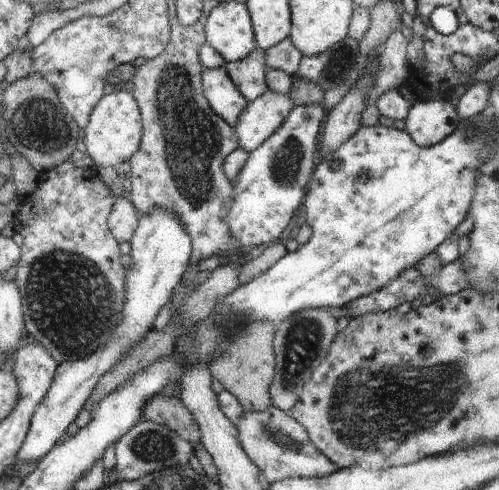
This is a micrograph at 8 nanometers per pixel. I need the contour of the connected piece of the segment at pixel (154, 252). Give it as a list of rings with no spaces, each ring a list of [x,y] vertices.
[[[158,207],[155,209],[152,213],[149,215],[144,215],[141,217],[141,223],[138,227],[138,230],[136,231],[136,234],[134,235],[134,238],[132,239],[132,251],[130,255],[132,256],[132,264],[129,267],[129,275],[127,276],[127,299],[126,304],[123,310],[122,320],[119,324],[119,327],[115,330],[115,335],[113,336],[113,339],[111,340],[111,343],[108,343],[106,347],[104,347],[102,350],[95,352],[92,354],[92,356],[89,356],[88,358],[78,359],[76,361],[66,361],[65,363],[62,363],[59,366],[59,371],[57,372],[55,382],[51,386],[51,390],[48,393],[48,396],[46,399],[43,400],[42,403],[40,403],[40,406],[38,407],[38,410],[36,411],[35,418],[33,419],[33,423],[31,426],[31,432],[28,435],[27,442],[24,443],[23,450],[20,451],[19,454],[19,462],[16,464],[16,467],[18,465],[21,465],[22,463],[39,463],[43,458],[47,456],[49,452],[52,452],[54,448],[56,448],[56,444],[64,438],[64,434],[67,434],[68,428],[78,420],[78,416],[82,414],[82,410],[84,410],[84,406],[86,406],[86,402],[91,399],[91,396],[94,394],[94,391],[96,390],[96,387],[99,386],[100,380],[104,378],[110,371],[114,371],[116,367],[119,366],[120,363],[123,362],[124,359],[127,358],[128,355],[131,354],[131,352],[134,352],[138,347],[140,347],[143,342],[149,338],[149,335],[154,330],[154,322],[158,320],[158,314],[160,314],[160,310],[164,308],[164,306],[168,306],[170,302],[173,302],[173,299],[175,298],[175,295],[179,288],[182,286],[183,281],[185,280],[185,276],[187,275],[187,272],[189,271],[189,268],[191,266],[191,258],[192,258],[192,239],[191,236],[188,234],[187,228],[185,225],[182,224],[181,219],[172,213],[171,211],[168,211],[167,209],[163,209],[162,207]]]

